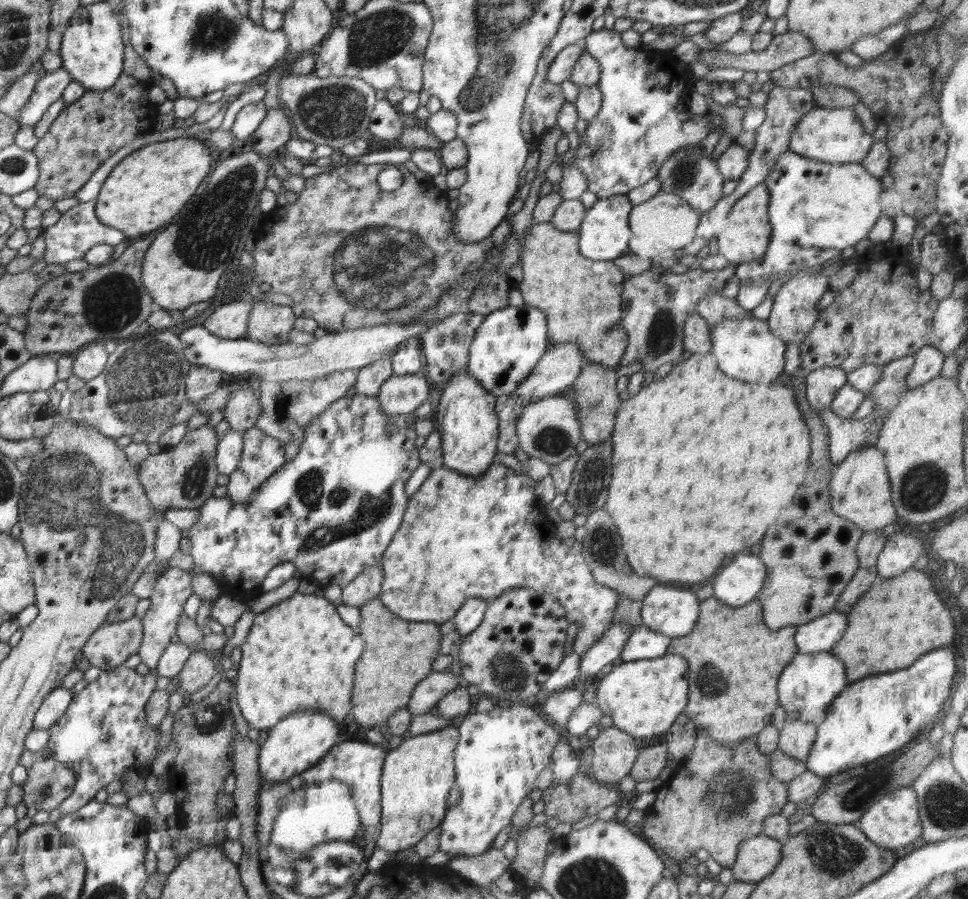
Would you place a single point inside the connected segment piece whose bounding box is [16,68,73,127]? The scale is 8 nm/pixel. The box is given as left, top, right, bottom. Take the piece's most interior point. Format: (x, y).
(50, 87)

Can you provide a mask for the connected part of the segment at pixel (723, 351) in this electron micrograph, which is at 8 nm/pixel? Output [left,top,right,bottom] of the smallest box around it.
[710,319,787,386]

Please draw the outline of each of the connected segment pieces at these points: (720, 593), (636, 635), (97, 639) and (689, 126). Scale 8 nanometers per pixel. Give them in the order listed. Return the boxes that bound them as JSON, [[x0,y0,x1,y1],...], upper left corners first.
[[713,554,767,606],[619,626,671,662],[83,616,143,671],[572,29,711,199]]

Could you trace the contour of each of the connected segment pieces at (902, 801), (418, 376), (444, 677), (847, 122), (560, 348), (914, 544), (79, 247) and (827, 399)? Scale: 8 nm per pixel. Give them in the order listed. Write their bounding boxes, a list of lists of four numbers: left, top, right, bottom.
[[856,786,923,850],[377,373,429,418],[407,671,460,716],[789,107,873,163],[511,342,585,406],[877,534,923,580],[41,199,128,264],[806,366,847,412]]

